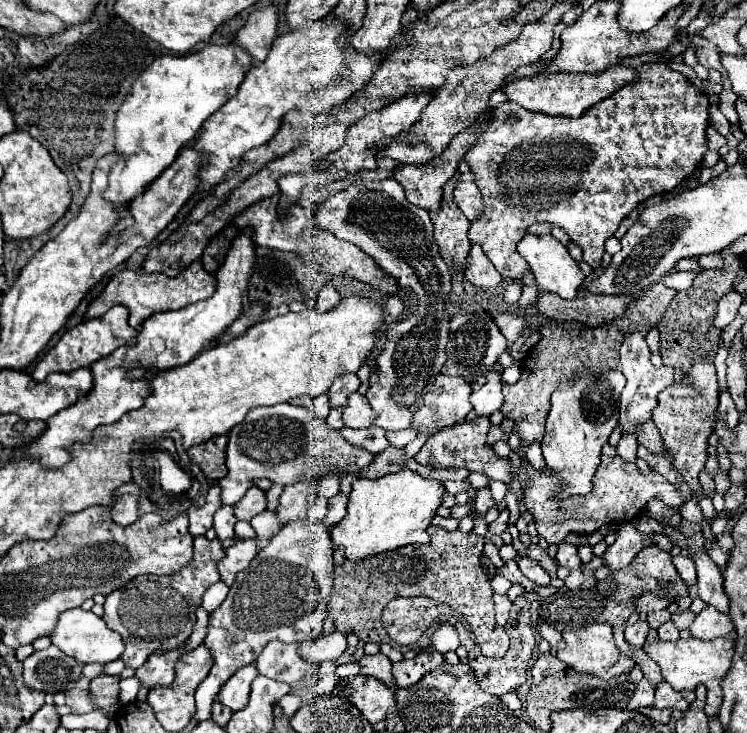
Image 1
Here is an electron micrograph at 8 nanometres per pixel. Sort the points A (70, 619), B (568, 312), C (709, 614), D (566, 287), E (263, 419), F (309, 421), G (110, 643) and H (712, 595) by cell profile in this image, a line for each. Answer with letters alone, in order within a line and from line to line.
A G
B
C
D
E F
H

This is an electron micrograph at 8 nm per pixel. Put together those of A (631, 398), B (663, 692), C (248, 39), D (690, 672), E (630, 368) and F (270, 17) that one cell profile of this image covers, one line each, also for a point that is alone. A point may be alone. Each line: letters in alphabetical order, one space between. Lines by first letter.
A E
B
C F
D

